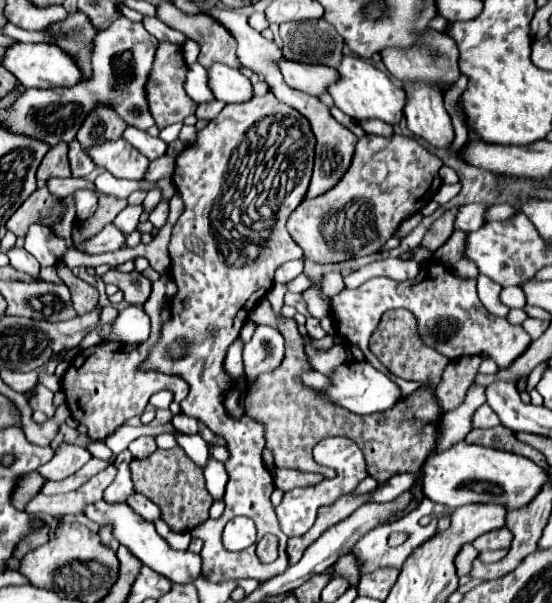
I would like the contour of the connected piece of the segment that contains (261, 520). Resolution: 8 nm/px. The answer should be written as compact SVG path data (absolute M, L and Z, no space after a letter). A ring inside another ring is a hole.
M272 94L252 98L246 104L226 104L222 112L198 132L196 144L182 150L176 158L172 180L184 200L184 212L172 228L170 276L176 282L178 292L170 306L172 316L164 324L162 336L152 348L146 366L162 370L164 374L180 374L190 384L190 392L182 400L182 414L204 422L214 434L228 440L230 460L224 464L230 476L224 494L226 510L218 520L206 520L192 530L192 538L204 540L200 552L202 578L208 582L244 576L262 582L288 568L288 538L282 534L270 502L274 480L262 462L264 428L248 416L234 420L226 414L222 402L232 380L222 370L222 360L226 348L238 338L254 304L272 288L274 270L288 260L302 258L302 250L286 230L286 220L306 194L312 160L314 134L308 120L298 116L294 108L280 102L276 104ZM282 112L294 114L288 114L290 118L282 120ZM226 196L228 220L224 220ZM174 340L186 342L186 354L180 360L174 360L168 352L168 344ZM236 516L248 516L256 522L258 540L266 534L278 536L278 558L274 562L262 564L256 556L256 544L240 552L228 552L222 546L222 530L226 522Z

